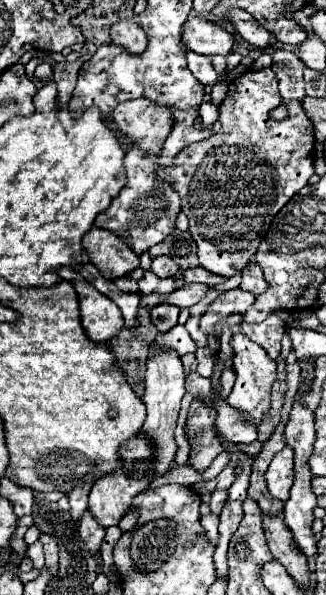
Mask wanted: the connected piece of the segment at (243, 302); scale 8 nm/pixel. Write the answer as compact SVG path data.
M229 290L223 292L221 296L217 296L211 304L209 310L205 314L201 314L199 318L199 330L207 332L207 346L217 352L219 350L219 338L215 336L215 326L225 320L231 314L245 314L245 310L255 302L255 296L243 290Z

